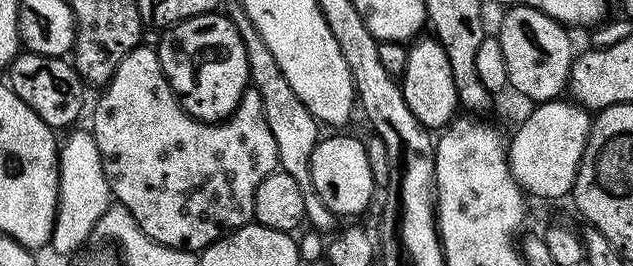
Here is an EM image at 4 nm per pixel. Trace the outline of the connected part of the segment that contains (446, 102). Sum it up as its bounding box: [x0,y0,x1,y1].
[399,34,459,130]

